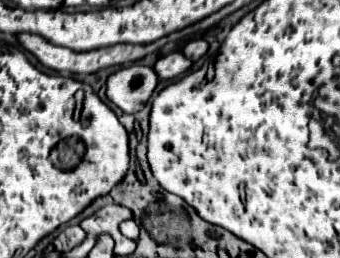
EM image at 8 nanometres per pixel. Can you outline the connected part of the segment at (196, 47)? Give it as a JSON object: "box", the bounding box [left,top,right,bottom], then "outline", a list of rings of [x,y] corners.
{"box":[181,40,207,60],"outline":[[[189,40],[181,52],[189,58],[189,60],[199,60],[205,52],[207,52],[207,42],[205,40]]]}

